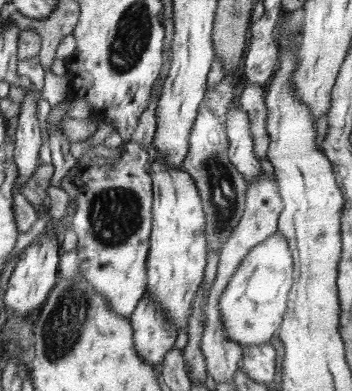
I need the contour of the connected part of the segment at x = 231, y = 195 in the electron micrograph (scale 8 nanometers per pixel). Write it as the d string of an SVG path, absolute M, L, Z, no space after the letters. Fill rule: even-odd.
M200 104L198 116L194 120L192 133L190 136L190 150L184 160L184 170L194 178L198 196L202 200L202 210L206 216L206 236L207 247L220 254L222 246L230 238L234 227L238 226L242 214L244 214L244 202L246 202L245 191L248 186L244 176L230 162L228 158L229 139L222 122L206 104Z

